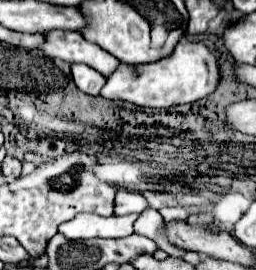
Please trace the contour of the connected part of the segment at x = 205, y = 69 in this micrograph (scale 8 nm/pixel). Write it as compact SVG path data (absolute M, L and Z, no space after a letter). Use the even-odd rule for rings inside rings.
M179 42L171 56L165 56L151 64L131 66L121 64L101 88L101 96L109 100L131 102L142 108L164 108L187 104L209 96L219 82L219 70L215 56L201 42ZM135 70L135 76L133 76Z

